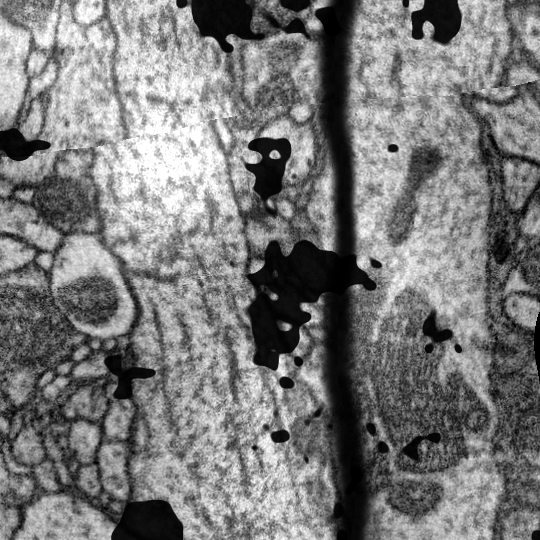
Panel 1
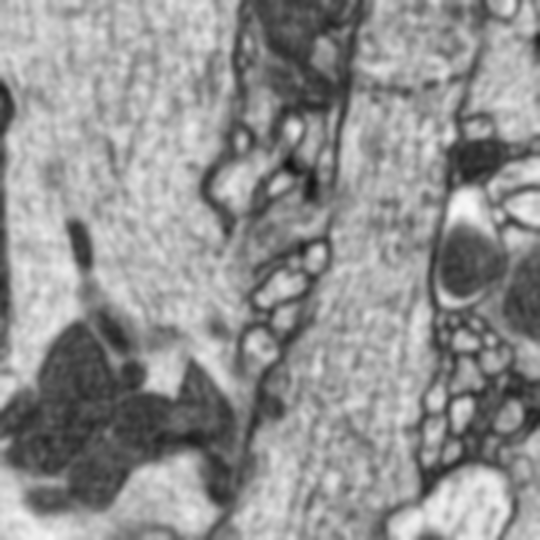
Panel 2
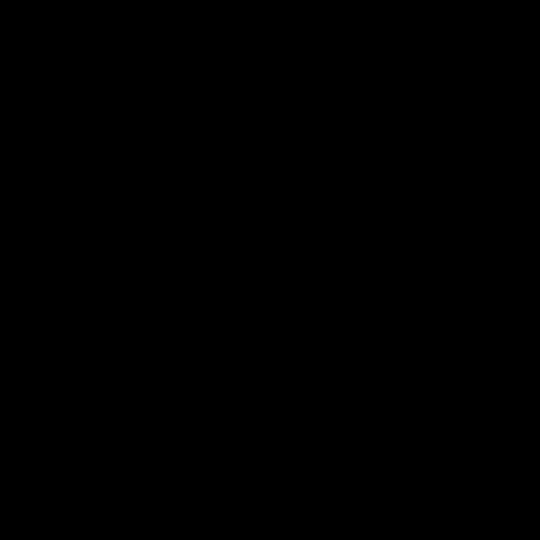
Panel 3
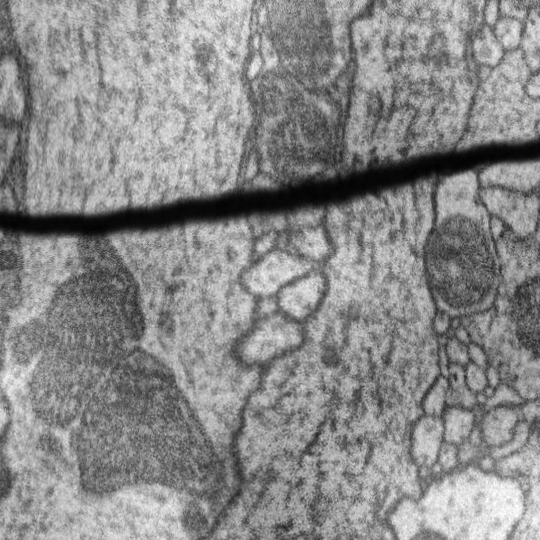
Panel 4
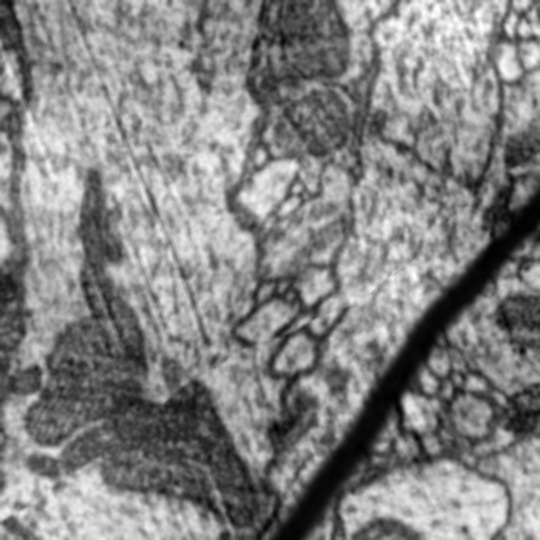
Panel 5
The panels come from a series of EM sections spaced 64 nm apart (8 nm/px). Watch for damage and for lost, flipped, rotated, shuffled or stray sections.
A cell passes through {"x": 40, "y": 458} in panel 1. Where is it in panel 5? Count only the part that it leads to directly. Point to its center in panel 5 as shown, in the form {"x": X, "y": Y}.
{"x": 471, "y": 417}

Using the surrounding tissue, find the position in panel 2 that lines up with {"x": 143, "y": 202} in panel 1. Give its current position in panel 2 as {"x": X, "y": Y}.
{"x": 417, "y": 167}

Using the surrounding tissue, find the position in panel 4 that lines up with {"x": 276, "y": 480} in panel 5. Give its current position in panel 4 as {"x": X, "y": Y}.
{"x": 250, "y": 453}

